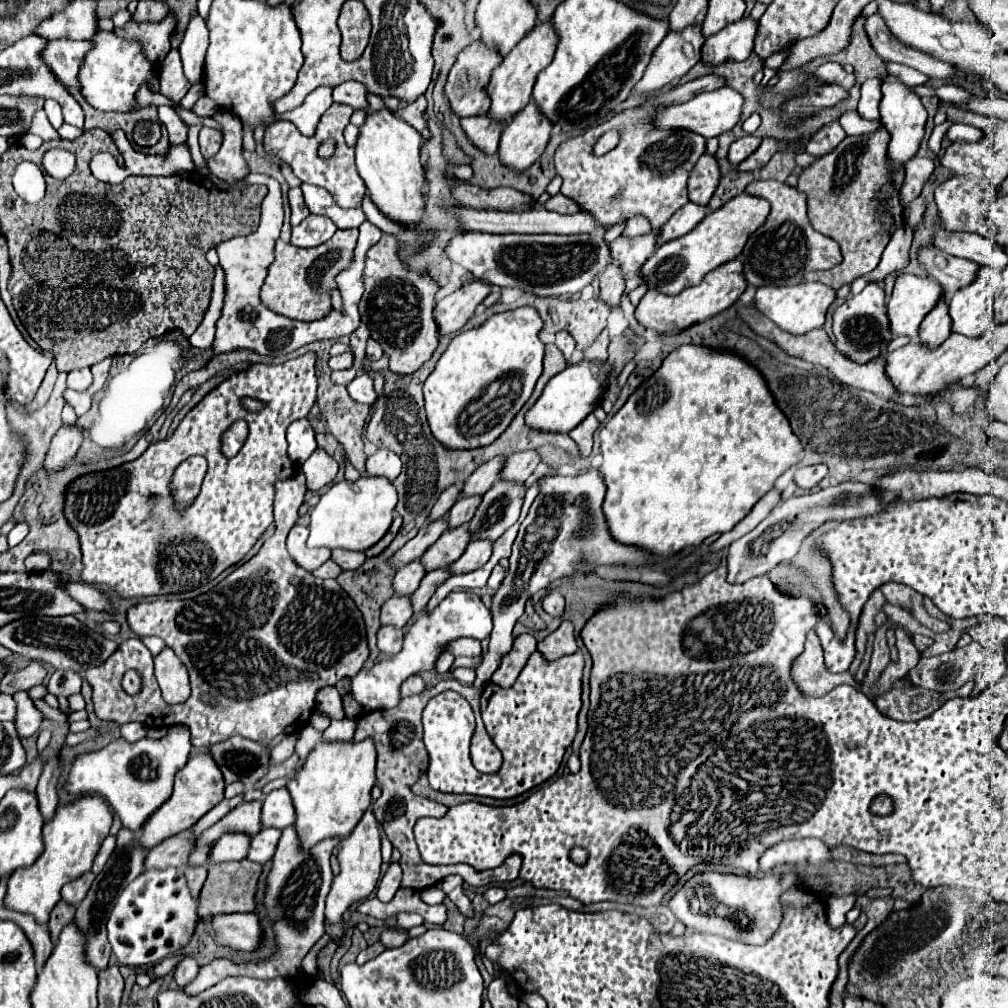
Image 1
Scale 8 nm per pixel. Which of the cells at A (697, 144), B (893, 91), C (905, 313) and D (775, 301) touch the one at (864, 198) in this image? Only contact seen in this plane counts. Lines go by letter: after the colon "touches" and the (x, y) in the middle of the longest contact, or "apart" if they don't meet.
A: apart
B: touches (887, 150)
C: apart
D: touches (821, 282)

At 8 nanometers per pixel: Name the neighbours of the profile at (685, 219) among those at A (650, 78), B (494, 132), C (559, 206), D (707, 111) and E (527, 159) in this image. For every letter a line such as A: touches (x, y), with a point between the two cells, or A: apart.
A: apart
B: apart
C: apart
D: apart
E: apart

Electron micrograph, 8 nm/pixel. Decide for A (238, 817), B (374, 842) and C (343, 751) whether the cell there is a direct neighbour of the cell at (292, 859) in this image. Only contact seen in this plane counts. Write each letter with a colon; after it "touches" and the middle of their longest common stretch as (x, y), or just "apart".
A: apart
B: touches (326, 899)
C: touches (313, 844)

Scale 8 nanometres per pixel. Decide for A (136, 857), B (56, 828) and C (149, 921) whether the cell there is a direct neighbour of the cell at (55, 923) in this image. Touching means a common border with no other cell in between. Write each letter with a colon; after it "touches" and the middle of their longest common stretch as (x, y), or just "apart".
A: touches (75, 913)
B: touches (52, 909)
C: apart

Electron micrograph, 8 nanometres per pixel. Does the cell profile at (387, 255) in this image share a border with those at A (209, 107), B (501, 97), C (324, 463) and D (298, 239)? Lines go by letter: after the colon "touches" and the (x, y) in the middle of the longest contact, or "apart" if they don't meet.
A: apart
B: apart
C: apart
D: apart

